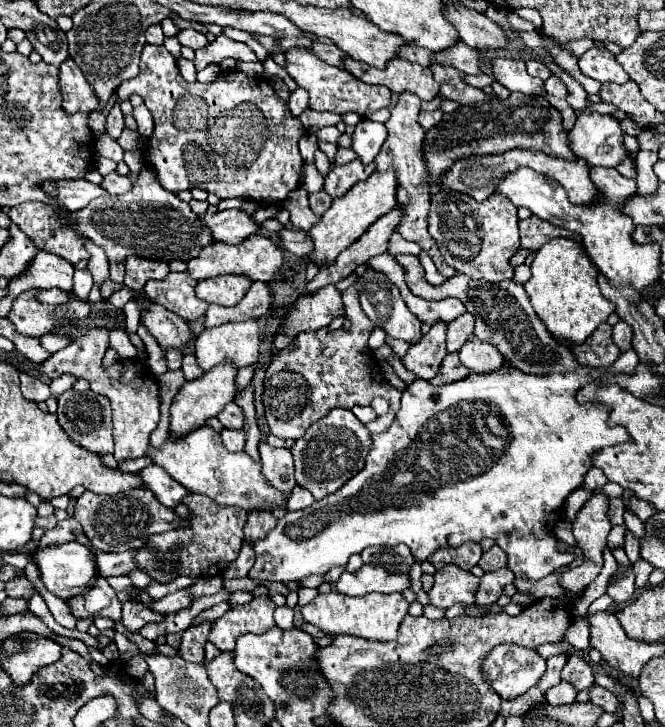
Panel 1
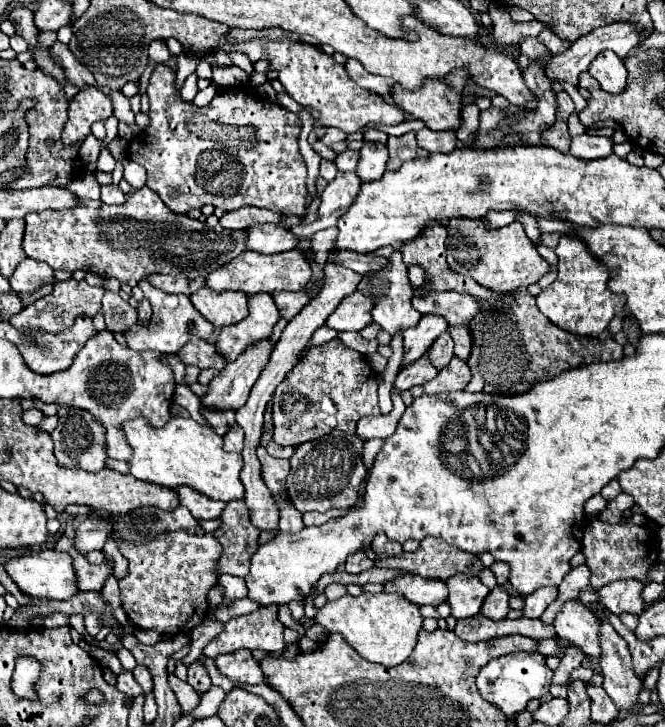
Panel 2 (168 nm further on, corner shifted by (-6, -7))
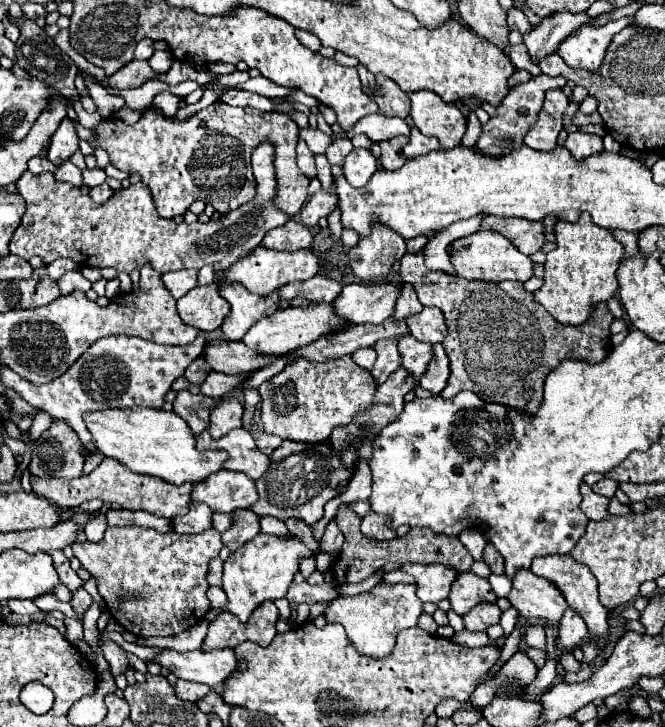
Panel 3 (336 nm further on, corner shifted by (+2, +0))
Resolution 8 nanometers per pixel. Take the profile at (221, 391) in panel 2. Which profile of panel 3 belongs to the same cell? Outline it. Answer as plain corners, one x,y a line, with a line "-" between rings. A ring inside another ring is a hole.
311,303
309,307
287,307
283,311
277,311
261,321
257,321
243,337
243,343
247,347
251,347
253,351
257,351
261,357
271,359
271,357
281,357
297,347
305,347
309,343
313,343
315,339
319,339
321,335
343,327
345,321
337,319
337,315
333,313
333,305
331,303

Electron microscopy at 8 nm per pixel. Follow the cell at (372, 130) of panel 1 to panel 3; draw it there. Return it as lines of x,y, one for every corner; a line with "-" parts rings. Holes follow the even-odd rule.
353,149
343,163
343,175
353,187
365,187
377,171
377,159
369,149

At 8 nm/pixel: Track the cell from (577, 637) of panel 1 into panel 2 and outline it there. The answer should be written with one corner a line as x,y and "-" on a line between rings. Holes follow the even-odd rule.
547,638
547,640
537,640
537,652
543,656
551,656
557,652
557,638

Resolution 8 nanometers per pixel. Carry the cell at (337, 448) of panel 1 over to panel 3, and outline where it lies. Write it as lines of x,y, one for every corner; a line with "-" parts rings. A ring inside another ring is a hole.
283,441
279,449
271,455
271,467
265,477
255,481
259,501
251,509
261,515
273,515
281,521
289,517
301,517
307,525
313,525
323,517
323,507
327,501
337,497
339,485
351,479
351,471
341,459
341,451
335,451
331,441
323,443
301,443
301,441

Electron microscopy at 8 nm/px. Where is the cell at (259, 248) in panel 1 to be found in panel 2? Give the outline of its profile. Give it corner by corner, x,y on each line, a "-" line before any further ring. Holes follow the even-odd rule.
253,250
241,252
237,260
231,260
225,264
225,268
219,268
207,276
207,286
211,290
223,292
223,290
241,290
245,294
257,294
257,292
279,292
279,290
303,290
305,284
311,280
311,266
307,258
303,256
303,250
289,250
281,254
257,254

